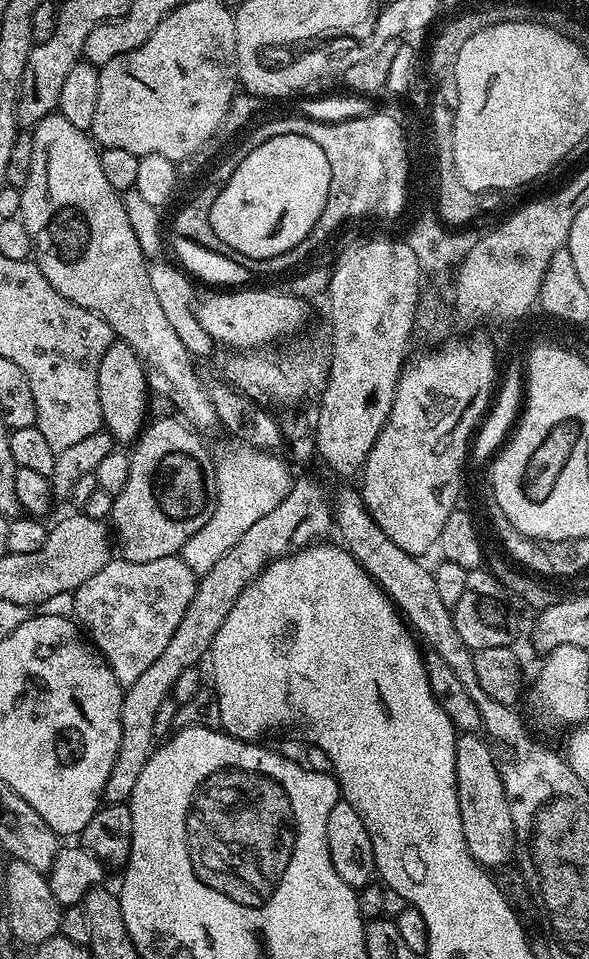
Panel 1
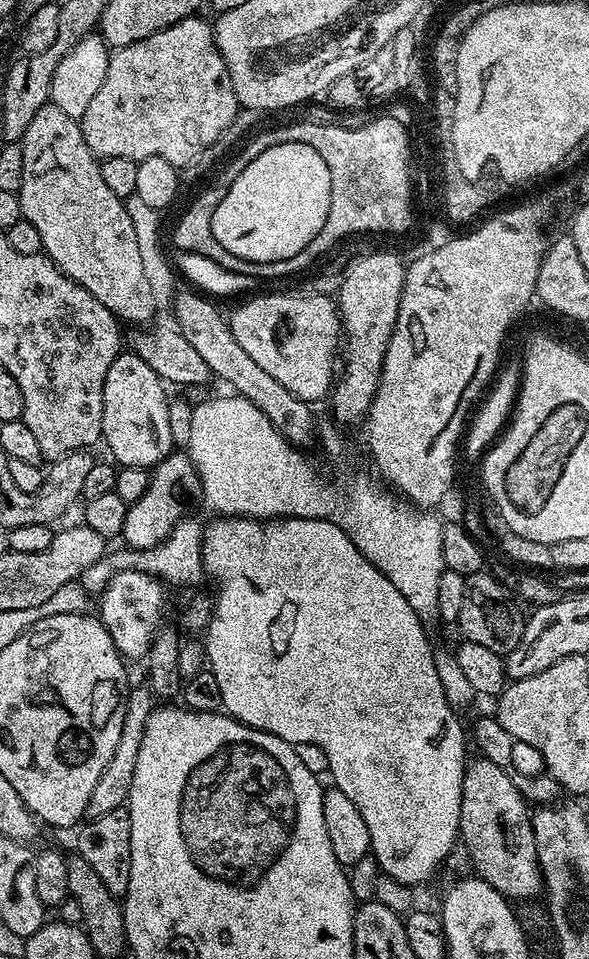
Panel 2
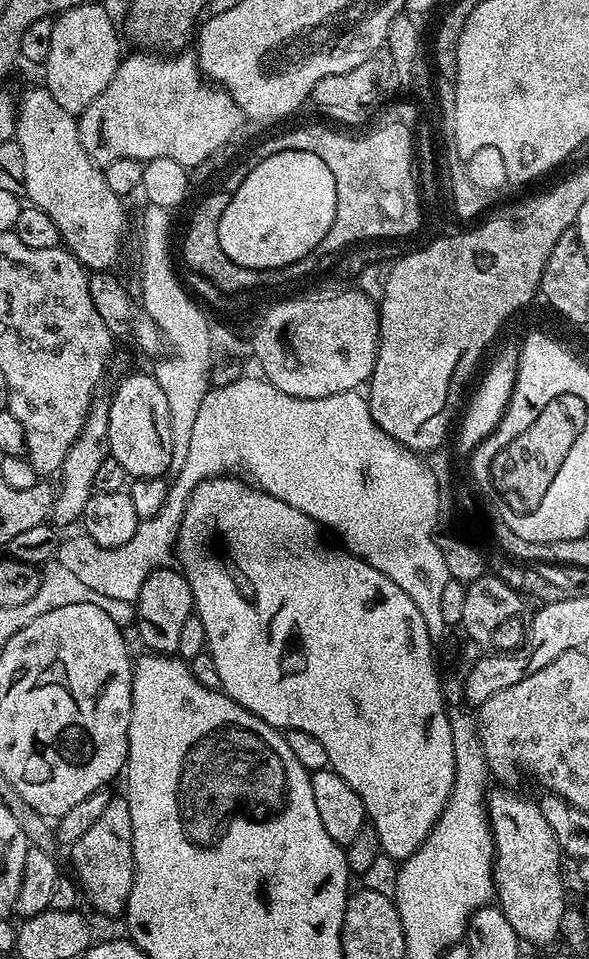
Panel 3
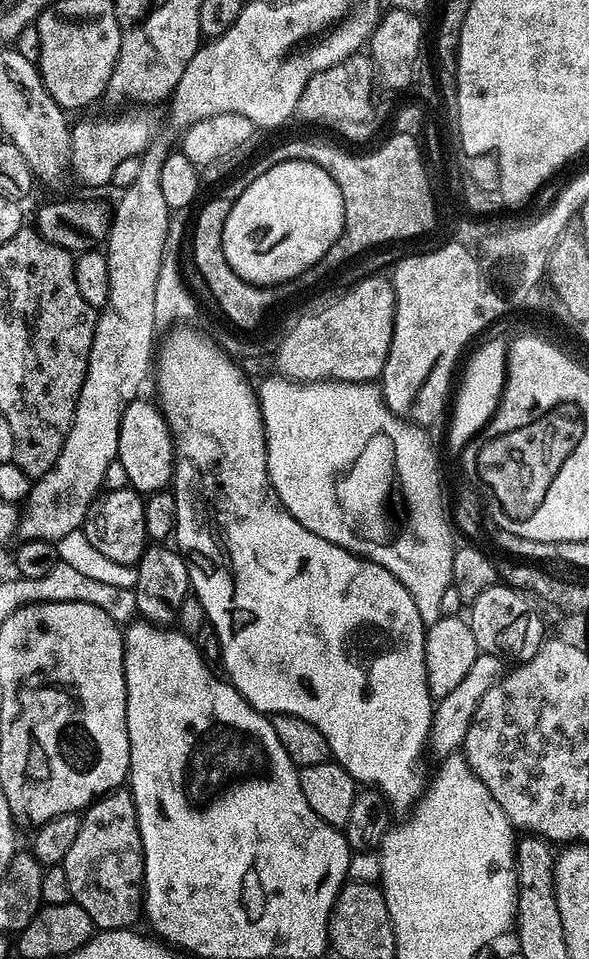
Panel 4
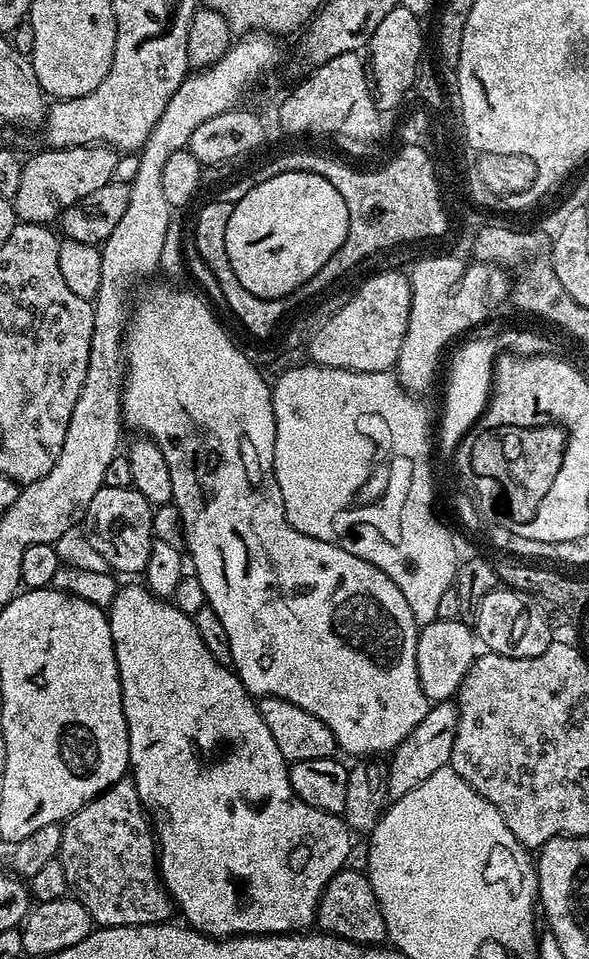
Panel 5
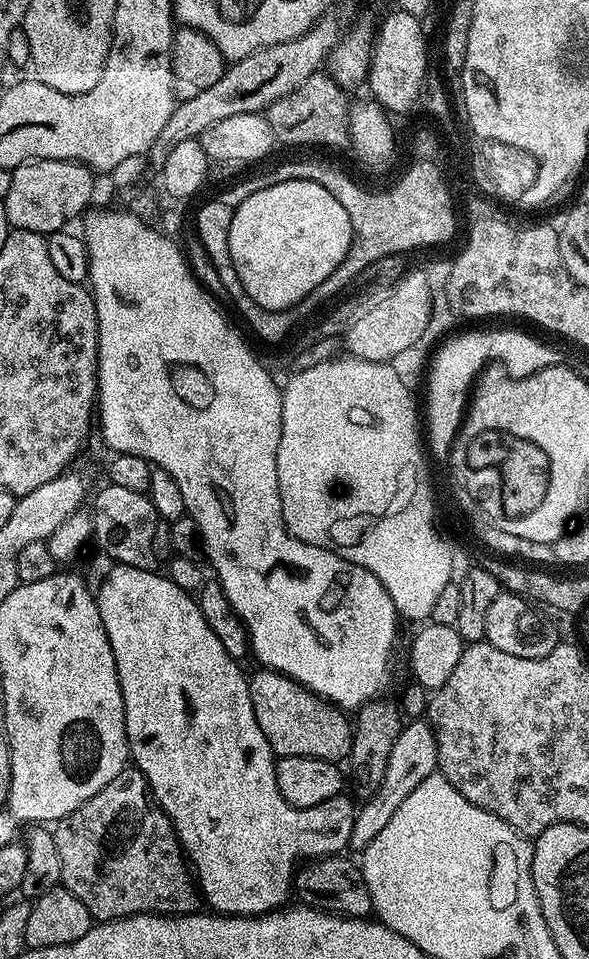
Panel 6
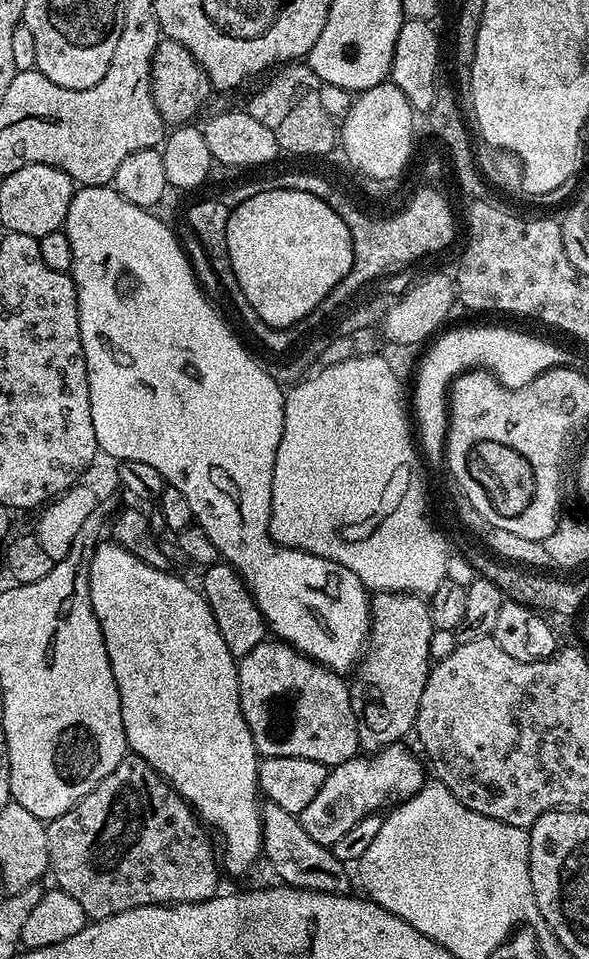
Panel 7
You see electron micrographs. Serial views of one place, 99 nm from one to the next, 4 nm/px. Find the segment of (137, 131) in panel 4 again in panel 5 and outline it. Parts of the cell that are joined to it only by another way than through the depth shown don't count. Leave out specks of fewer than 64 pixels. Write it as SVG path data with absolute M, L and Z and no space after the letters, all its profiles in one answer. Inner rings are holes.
M83 144L73 148L48 148L23 161L22 178L18 178L18 194L11 200L17 221L26 224L51 225L74 202L94 194L112 182L117 153L107 146Z

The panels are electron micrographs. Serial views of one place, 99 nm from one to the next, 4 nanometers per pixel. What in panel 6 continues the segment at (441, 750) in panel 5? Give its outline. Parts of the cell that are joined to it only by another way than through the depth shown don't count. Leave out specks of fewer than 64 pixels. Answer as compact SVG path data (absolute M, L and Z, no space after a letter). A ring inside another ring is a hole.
M412 718L401 727L398 738L394 738L394 746L390 750L390 758L386 762L386 775L382 777L382 786L378 786L378 790L369 800L363 801L359 805L356 817L354 818L354 826L350 830L350 842L348 848L356 851L356 854L363 853L366 846L370 846L370 842L374 842L374 838L378 838L378 834L382 834L386 822L390 822L394 810L398 810L398 806L402 806L402 802L406 802L406 798L411 794L417 786L422 786L422 782L426 782L426 778L430 778L432 772L437 771L436 763L438 762L438 742L431 724L424 718Z

